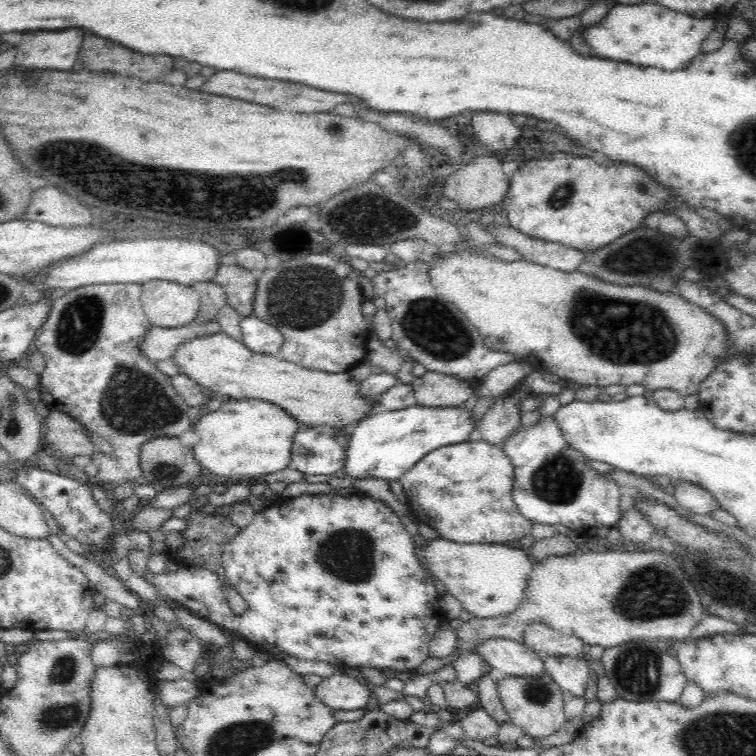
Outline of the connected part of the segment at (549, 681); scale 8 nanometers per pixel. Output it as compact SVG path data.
M548 672L537 677L501 675L497 685L500 698L508 713L508 720L522 728L526 734L534 738L544 738L563 727L565 717L562 690Z

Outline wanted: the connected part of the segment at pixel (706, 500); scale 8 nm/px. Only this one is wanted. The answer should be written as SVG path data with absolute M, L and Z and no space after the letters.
M688 481L678 482L675 487L674 497L678 506L690 514L709 514L719 508L719 503L714 496L704 488L691 484Z

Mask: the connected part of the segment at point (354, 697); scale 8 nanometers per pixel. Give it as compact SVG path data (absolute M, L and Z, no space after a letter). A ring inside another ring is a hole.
M338 674L322 678L312 689L314 697L332 710L356 710L367 708L369 686L351 676Z

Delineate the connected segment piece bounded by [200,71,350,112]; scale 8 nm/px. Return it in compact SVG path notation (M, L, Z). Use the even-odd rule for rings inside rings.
M216 71L205 79L200 88L202 88L202 92L208 92L208 94L230 96L230 98L272 106L272 108L278 108L278 110L292 110L292 112L330 112L338 104L346 104L348 96L350 96L348 94L336 94L336 92L310 88L310 86L302 83L245 75L238 71Z

